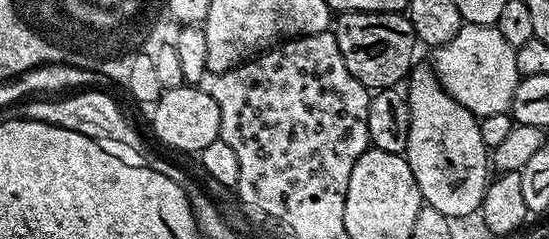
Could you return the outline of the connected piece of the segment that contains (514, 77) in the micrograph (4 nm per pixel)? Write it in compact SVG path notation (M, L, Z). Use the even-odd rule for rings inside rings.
M465 24L459 29L457 36L453 36L453 40L449 40L449 44L438 47L434 51L433 69L444 90L449 92L449 96L453 96L453 100L457 100L457 104L461 104L469 112L473 112L476 118L497 116L510 111L513 92L521 77L517 68L515 51L516 47L509 45L505 36L501 36L498 25L468 26Z

